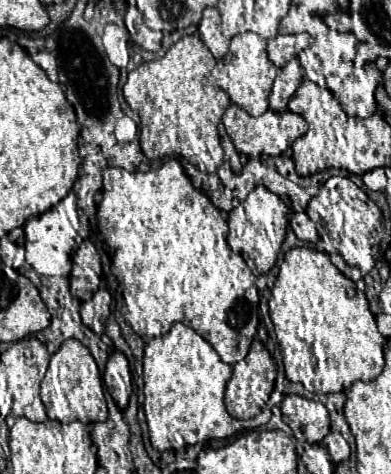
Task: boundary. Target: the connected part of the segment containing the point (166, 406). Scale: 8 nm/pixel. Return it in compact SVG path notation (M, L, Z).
M177 322L171 326L171 330L161 336L153 338L145 346L145 358L143 358L143 394L145 394L145 416L149 424L149 440L157 452L165 450L185 450L187 446L195 446L199 442L207 440L223 440L239 430L247 430L251 424L243 420L235 420L227 414L223 396L225 386L231 378L231 366L221 362L219 354L211 348L209 342L205 342L193 328Z

